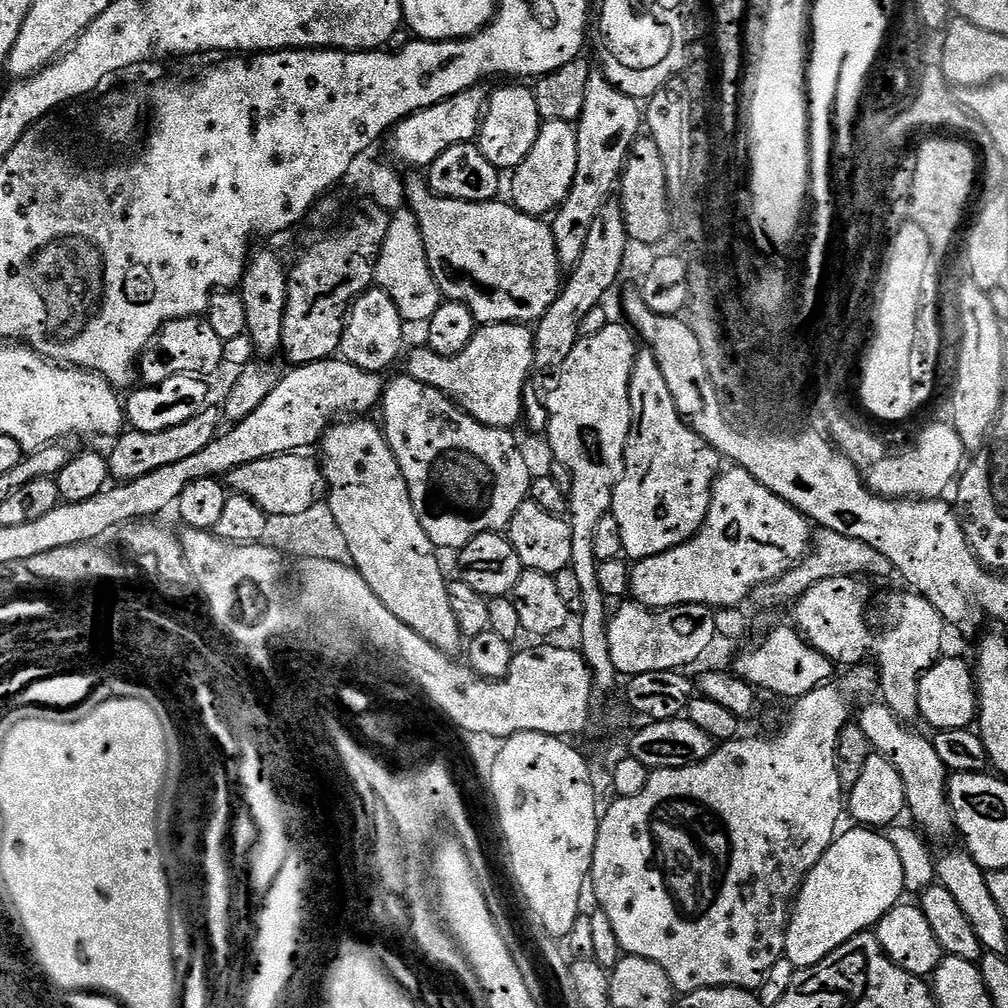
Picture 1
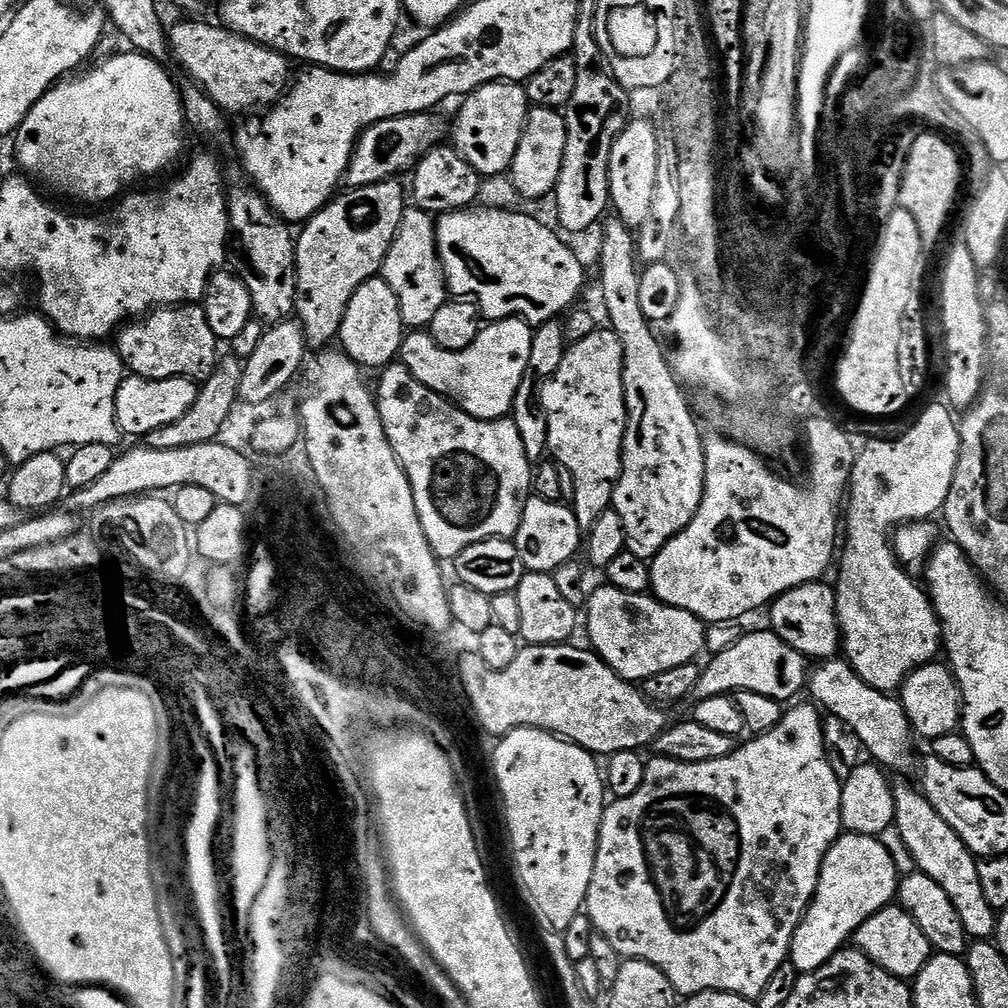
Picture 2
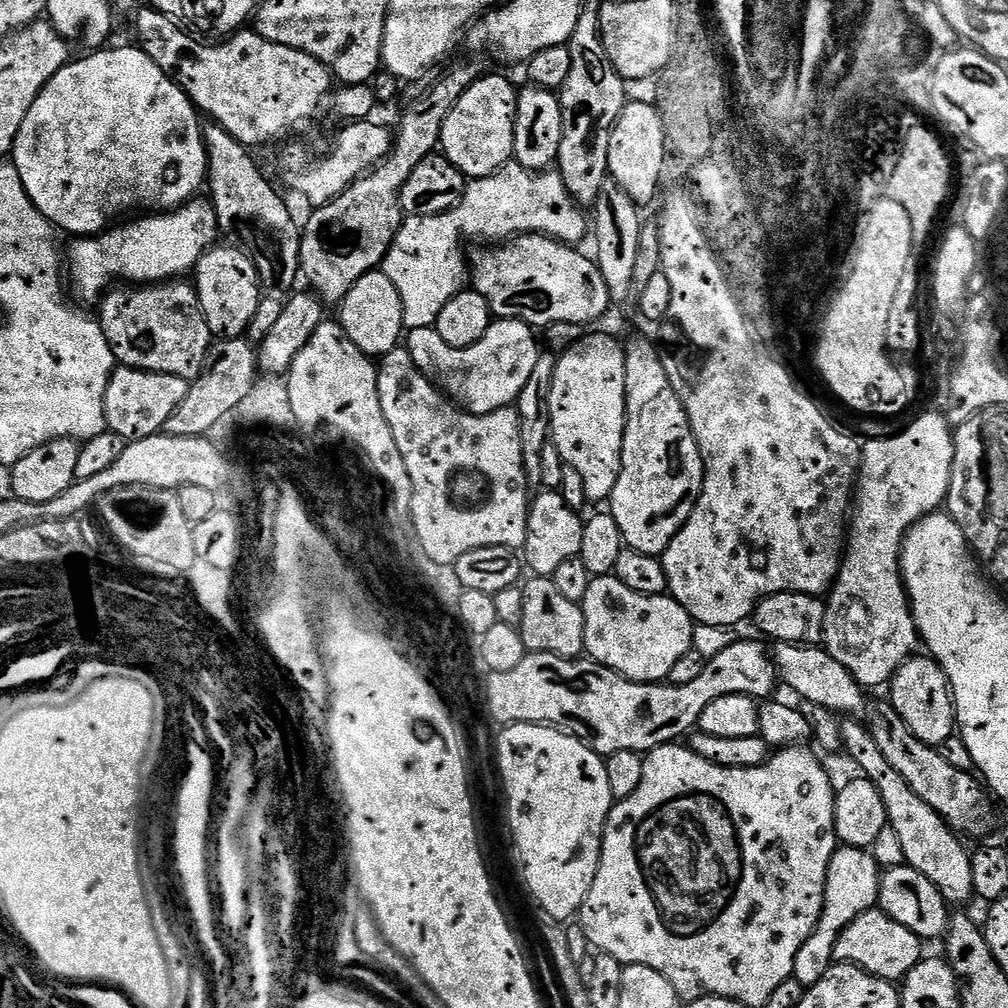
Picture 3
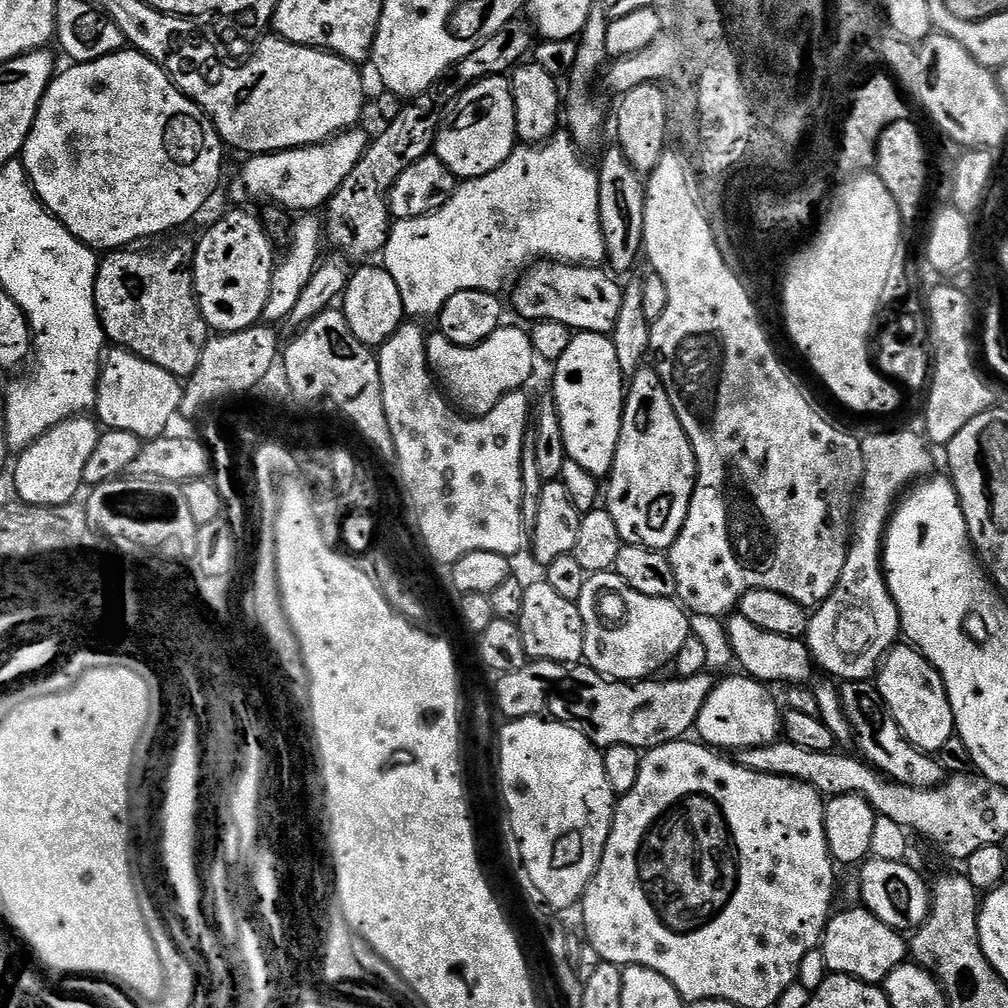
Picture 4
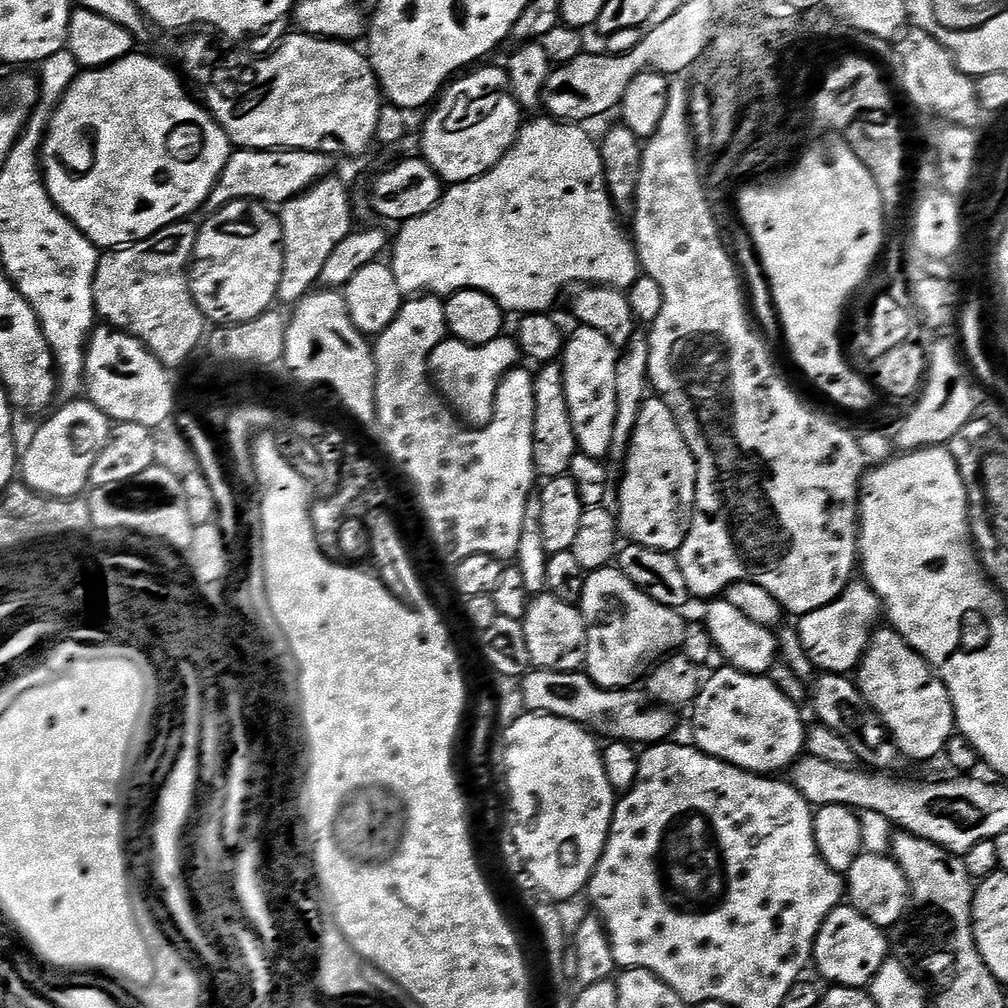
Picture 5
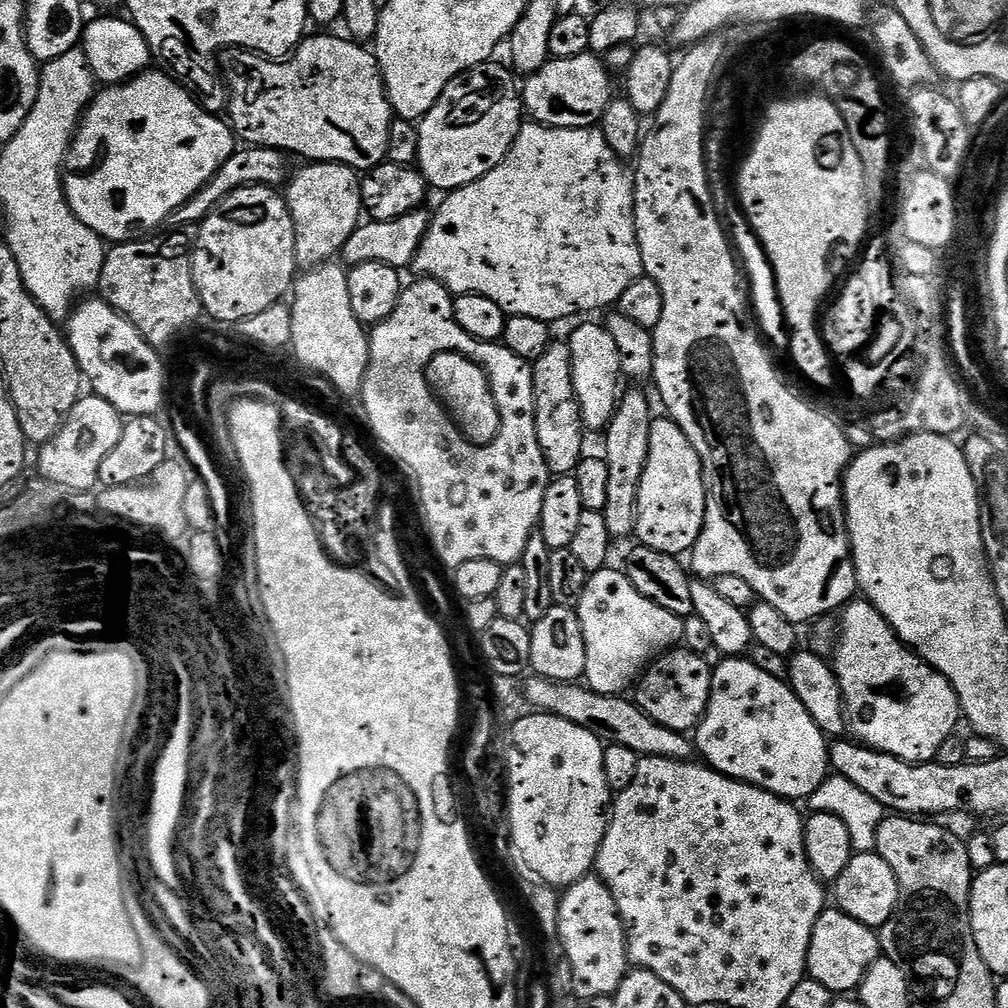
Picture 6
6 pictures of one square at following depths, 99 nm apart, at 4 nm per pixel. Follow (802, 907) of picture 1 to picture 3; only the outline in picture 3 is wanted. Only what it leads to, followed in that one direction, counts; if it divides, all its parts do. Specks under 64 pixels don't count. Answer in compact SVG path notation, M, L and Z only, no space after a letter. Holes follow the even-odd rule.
M837 847L826 874L826 890L824 891L824 909L820 915L814 934L798 950L794 958L793 977L805 986L818 982L822 974L831 968L834 961L834 946L838 942L838 934L858 918L858 914L869 912L877 907L880 899L880 877L882 869L872 857L871 851L862 848Z

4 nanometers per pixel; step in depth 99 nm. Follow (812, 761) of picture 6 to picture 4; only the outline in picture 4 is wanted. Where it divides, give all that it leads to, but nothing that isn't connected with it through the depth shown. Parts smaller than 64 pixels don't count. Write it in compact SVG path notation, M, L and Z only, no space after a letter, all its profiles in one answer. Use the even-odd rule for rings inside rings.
M747 674L739 675L717 679L713 683L712 693L706 698L696 719L695 735L700 735L697 737L713 750L758 748L776 743L781 735L782 708L768 693L771 691L761 681L753 680Z

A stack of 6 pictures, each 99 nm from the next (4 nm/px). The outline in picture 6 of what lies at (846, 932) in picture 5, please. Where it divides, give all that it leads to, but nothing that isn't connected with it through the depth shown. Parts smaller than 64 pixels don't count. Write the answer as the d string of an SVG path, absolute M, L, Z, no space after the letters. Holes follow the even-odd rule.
M828 906L814 926L806 972L811 979L822 982L822 986L834 994L852 994L859 989L866 970L870 970L873 962L881 956L877 929L850 918L850 914L838 907Z

